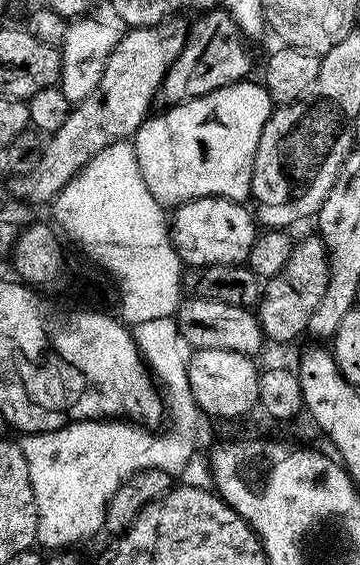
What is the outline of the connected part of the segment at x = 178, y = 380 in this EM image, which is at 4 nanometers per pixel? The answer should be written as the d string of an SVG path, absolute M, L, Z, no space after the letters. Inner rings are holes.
M169 317L168 319L152 319L151 322L135 325L131 328L131 335L140 351L142 358L144 358L148 369L151 371L153 378L161 385L161 388L164 390L164 397L166 400L166 417L168 422L170 421L170 429L156 434L155 430L132 421L125 421L122 419L103 419L76 421L51 432L23 434L19 438L18 444L20 445L21 450L24 451L24 457L28 462L28 473L30 480L32 480L33 498L36 499L37 535L35 537L35 540L39 546L44 545L48 547L47 549L63 549L76 545L76 542L78 542L81 538L88 539L94 536L96 532L99 531L100 533L105 526L107 503L110 501L112 495L116 493L120 487L120 483L122 483L124 479L132 476L133 474L139 473L141 470L156 469L160 471L167 471L171 477L178 477L178 474L180 474L180 477L178 477L178 479L181 484L192 487L200 487L201 489L211 488L213 478L211 474L209 456L206 453L203 454L200 451L194 452L196 449L196 435L198 433L200 419L202 420L202 412L198 405L195 403L195 397L192 395L191 391L191 384L188 383L188 364L191 362L191 355L194 350L193 346L188 343L187 339L184 338L184 335L181 335L177 320L174 317Z

